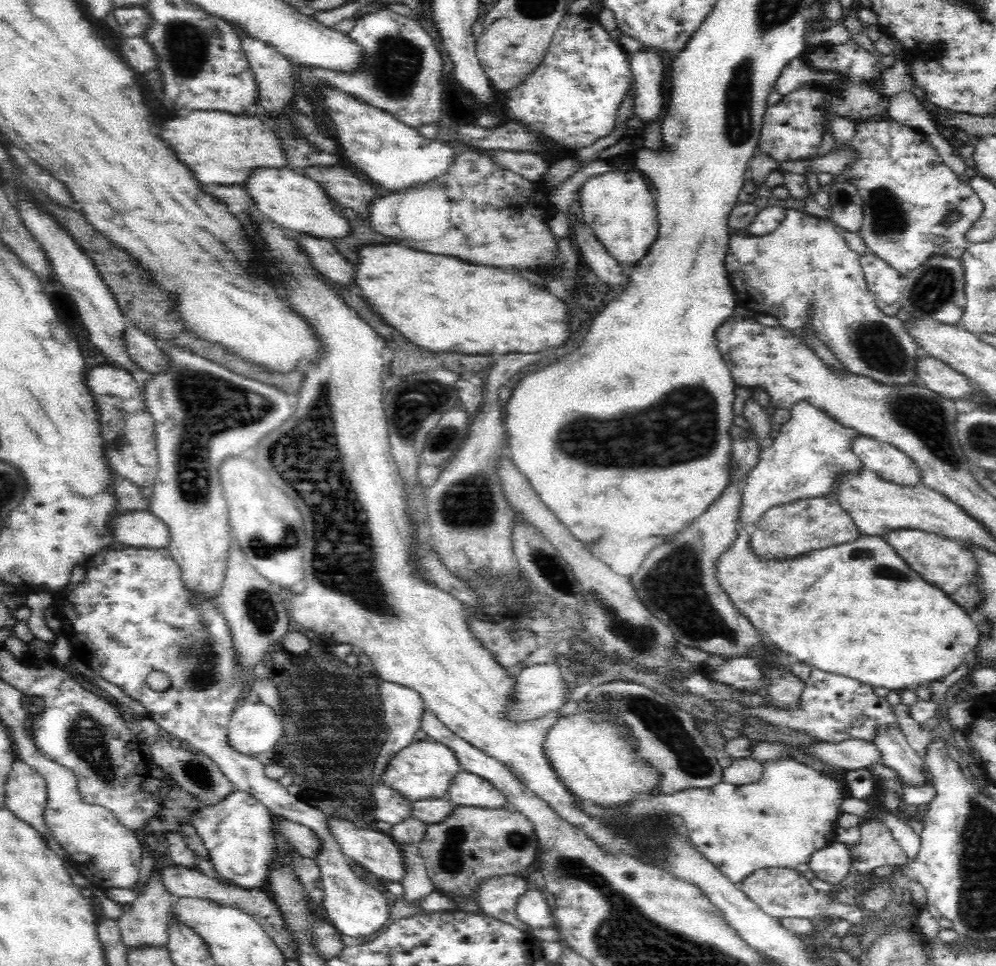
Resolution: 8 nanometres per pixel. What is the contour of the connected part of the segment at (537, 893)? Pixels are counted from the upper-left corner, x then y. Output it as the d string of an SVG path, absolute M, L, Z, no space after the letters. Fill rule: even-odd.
M539 889L525 892L516 904L516 916L532 928L555 927L552 910Z

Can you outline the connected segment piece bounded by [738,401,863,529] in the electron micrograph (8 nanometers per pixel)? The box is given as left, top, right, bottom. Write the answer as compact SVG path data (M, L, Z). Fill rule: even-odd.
M798 401L798 404L794 404L789 410L790 420L773 436L773 443L761 449L758 464L747 474L741 495L738 520L740 527L750 529L769 508L794 500L832 496L838 490L837 484L844 481L846 474L856 474L863 467L863 462L852 449L853 440L860 438L860 433L838 423L828 413L806 401Z

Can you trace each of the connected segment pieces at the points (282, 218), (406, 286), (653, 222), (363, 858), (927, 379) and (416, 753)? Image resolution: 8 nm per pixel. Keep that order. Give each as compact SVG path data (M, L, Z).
M258 167L248 182L242 184L253 197L254 211L278 222L290 233L314 235L320 239L340 240L350 232L350 225L342 213L334 209L329 193L310 177L294 172L291 168Z
M400 244L364 246L359 252L356 286L364 293L367 305L386 324L396 328L410 342L434 350L434 352L460 352L460 354L482 354L498 352L546 352L561 346L570 336L569 309L540 285L518 276L516 271L492 268L467 263L458 257L440 256L420 250L412 250Z
M638 168L608 171L588 178L581 186L579 201L581 220L592 228L608 253L627 269L636 266L658 238L659 224L653 192Z
M328 816L327 819L329 820L330 833L334 835L342 853L346 854L355 863L374 873L376 877L386 879L386 881L401 882L406 876L406 866L401 848L388 834L376 831L372 826L368 826L368 828L366 826L358 827L356 822L354 823L354 818Z
M932 356L918 357L917 360L918 382L936 394L946 398L970 398L972 388L966 376L947 367L942 360Z
M422 740L406 746L390 760L387 770L382 773L380 784L397 789L412 801L442 797L447 794L454 777L462 770L458 757L449 745L436 740Z

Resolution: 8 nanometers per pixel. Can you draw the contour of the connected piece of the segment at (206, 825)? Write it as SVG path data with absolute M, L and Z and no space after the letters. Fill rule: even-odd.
M236 789L218 808L199 806L190 816L192 826L202 838L210 861L220 880L242 888L264 887L277 862L279 839L276 838L268 807L249 792Z

